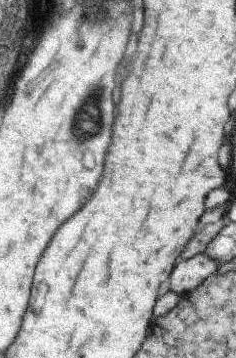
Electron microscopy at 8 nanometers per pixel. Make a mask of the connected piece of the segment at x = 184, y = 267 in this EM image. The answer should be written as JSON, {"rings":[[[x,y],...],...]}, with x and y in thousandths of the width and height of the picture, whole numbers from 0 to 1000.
{"rings":[[[873,704],[839,709],[831,721],[805,721],[805,726],[754,726],[712,777],[712,804],[720,804],[720,816],[780,827],[780,821],[814,816],[881,771],[907,771],[915,760],[924,760],[924,732],[907,721],[890,721]]]}

